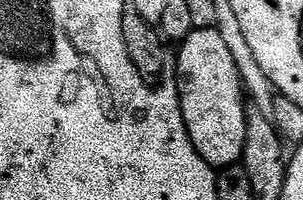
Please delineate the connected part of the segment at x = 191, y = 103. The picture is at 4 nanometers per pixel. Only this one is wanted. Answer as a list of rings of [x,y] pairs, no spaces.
[[[194,29],[178,46],[179,49],[179,85],[177,92],[181,111],[185,119],[185,127],[189,131],[189,139],[193,139],[193,147],[216,170],[222,171],[228,165],[238,165],[243,160],[245,151],[245,131],[247,130],[248,106],[243,106],[245,90],[243,80],[239,77],[237,63],[233,63],[233,55],[225,39],[213,29]]]

